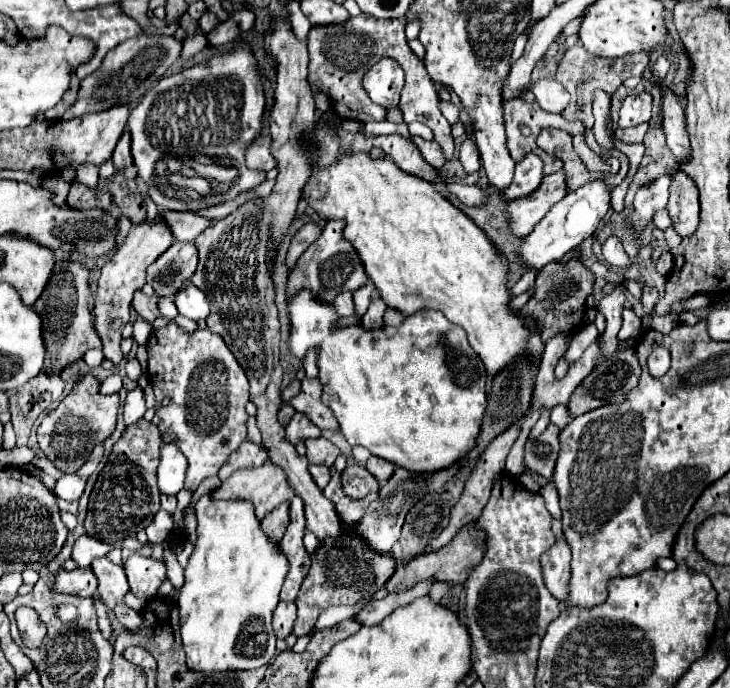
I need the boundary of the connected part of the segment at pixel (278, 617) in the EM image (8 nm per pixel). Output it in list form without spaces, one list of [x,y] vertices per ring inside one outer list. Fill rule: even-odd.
[[[280,601],[276,607],[276,613],[274,613],[274,619],[272,619],[272,625],[276,629],[276,637],[286,639],[292,633],[294,621],[296,621],[296,605]]]

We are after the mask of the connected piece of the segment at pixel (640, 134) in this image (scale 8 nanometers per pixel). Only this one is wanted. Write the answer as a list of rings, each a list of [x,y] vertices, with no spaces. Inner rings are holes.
[[[640,123],[636,127],[628,127],[628,129],[622,129],[622,127],[616,127],[614,129],[614,135],[626,143],[642,143],[644,135],[648,131],[648,123]]]

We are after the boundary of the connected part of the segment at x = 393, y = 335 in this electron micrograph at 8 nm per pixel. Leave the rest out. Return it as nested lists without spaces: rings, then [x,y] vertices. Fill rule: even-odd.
[[[300,289],[296,293],[296,297],[288,297],[288,319],[290,319],[290,353],[294,357],[298,357],[300,361],[304,361],[308,347],[316,351],[318,355],[318,369],[320,369],[320,383],[322,383],[322,401],[324,405],[328,405],[332,409],[332,413],[336,415],[338,423],[340,423],[340,431],[344,433],[346,441],[350,445],[362,445],[366,447],[372,455],[386,459],[390,463],[394,463],[396,467],[414,471],[414,473],[436,473],[442,469],[450,469],[454,465],[458,465],[474,447],[476,447],[476,437],[480,433],[482,427],[482,419],[486,413],[486,371],[484,371],[484,363],[480,361],[480,357],[476,355],[476,351],[470,347],[466,331],[454,323],[450,323],[440,311],[420,311],[414,313],[412,317],[406,317],[402,325],[398,327],[382,327],[378,331],[366,331],[362,325],[348,325],[348,327],[334,327],[334,321],[340,321],[340,315],[336,313],[332,303],[322,303],[318,301],[312,291],[308,289]]]

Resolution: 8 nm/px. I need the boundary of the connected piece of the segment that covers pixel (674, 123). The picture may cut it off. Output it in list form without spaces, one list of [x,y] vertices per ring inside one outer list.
[[[666,91],[664,95],[664,133],[666,133],[666,143],[674,153],[678,165],[686,165],[692,157],[692,147],[686,129],[684,107],[670,91]]]

